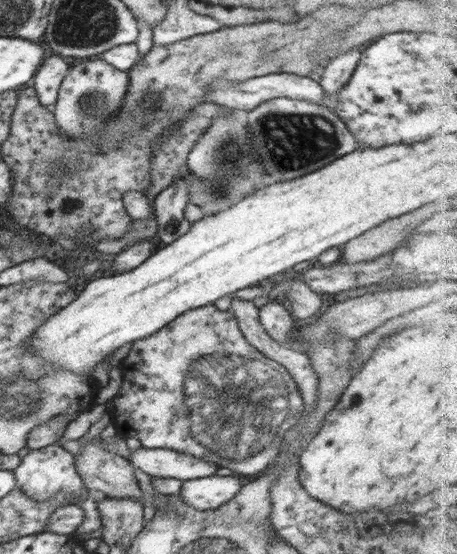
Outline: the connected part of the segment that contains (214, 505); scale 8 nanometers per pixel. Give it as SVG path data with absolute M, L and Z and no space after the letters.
M217 475L182 482L179 495L183 502L199 511L217 510L242 490L239 479Z

